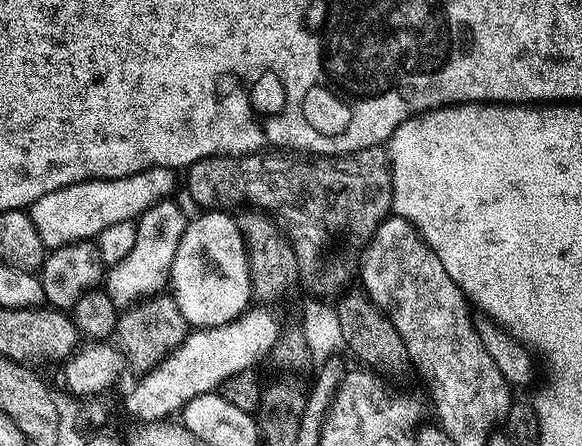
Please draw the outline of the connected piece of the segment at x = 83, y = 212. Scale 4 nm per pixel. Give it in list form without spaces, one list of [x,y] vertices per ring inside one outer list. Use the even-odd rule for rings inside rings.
[[[147,168],[138,174],[113,180],[87,180],[42,194],[30,205],[30,215],[45,249],[61,248],[77,240],[91,241],[114,222],[136,220],[158,202],[169,199],[176,188],[177,173],[171,168]]]

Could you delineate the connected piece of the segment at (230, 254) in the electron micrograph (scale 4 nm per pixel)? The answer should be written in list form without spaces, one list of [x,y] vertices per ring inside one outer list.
[[[208,210],[200,215],[202,216],[197,220],[187,221],[184,233],[178,242],[170,273],[170,295],[189,325],[197,329],[207,329],[222,327],[223,324],[228,324],[243,315],[249,307],[248,298],[254,294],[254,287],[245,277],[247,270],[245,261],[249,258],[249,251],[244,247],[244,238],[235,219],[227,211]]]

